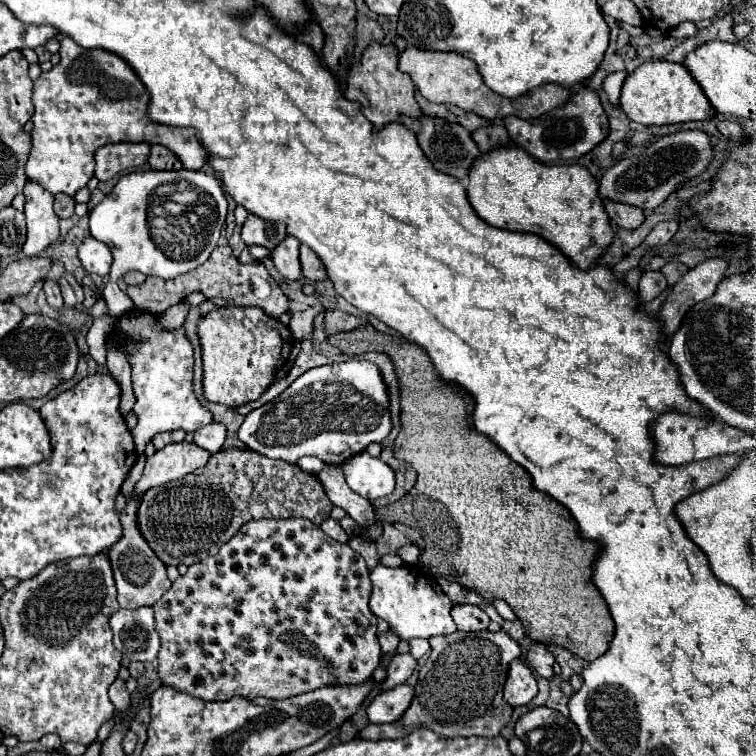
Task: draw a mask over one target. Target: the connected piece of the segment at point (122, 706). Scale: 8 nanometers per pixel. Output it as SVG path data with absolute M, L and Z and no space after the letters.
M117 678L109 688L109 698L117 711L126 710L130 706L130 693L126 684L120 678Z

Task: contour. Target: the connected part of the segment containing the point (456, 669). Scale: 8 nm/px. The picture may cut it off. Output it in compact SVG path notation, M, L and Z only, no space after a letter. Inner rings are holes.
M456 631L450 635L430 637L432 653L420 669L416 689L424 689L424 707L414 695L412 705L400 717L400 721L388 725L368 725L360 731L362 739L398 739L410 735L414 729L428 727L430 731L444 737L498 737L508 725L512 707L502 699L502 689L508 677L510 663L520 657L520 645L506 631L480 631L464 633Z

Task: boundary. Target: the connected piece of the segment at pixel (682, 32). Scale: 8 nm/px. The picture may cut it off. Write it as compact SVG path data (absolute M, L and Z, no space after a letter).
M694 23L678 25L676 29L672 29L672 31L670 31L670 35L672 35L672 37L676 37L676 39L688 39L688 37L694 37L696 33L698 33L698 29L696 29L696 25L694 25Z

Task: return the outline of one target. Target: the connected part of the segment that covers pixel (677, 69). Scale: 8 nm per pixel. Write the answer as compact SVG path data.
M646 61L636 67L622 85L620 107L630 121L642 125L668 125L712 117L712 105L706 99L702 87L694 81L694 77L684 69L682 63L670 61Z

